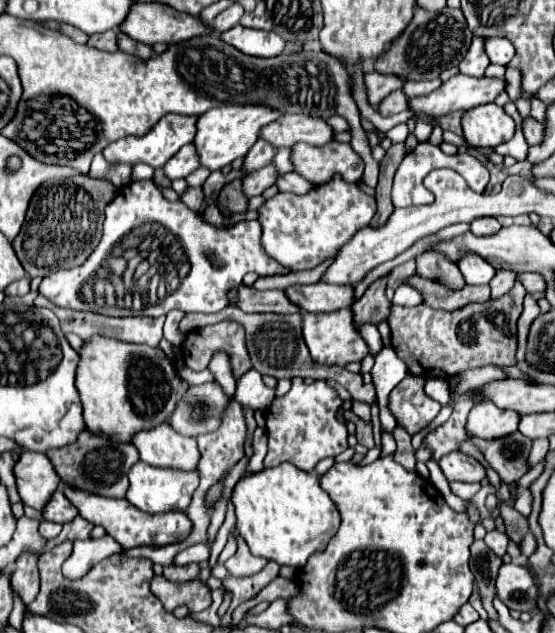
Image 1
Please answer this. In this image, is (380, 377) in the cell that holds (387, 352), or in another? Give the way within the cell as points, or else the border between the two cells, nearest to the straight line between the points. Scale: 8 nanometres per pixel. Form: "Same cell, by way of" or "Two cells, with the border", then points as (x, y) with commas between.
Same cell, by way of (380, 366)

